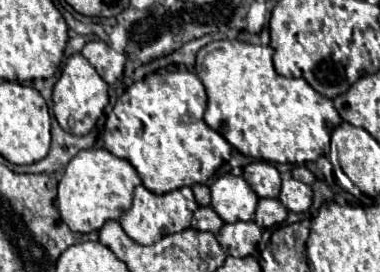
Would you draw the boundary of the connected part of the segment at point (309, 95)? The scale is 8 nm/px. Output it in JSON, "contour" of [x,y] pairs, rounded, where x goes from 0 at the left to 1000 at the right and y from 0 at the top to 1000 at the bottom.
{"contour":[[[561,151],[550,165],[539,165],[524,195],[518,195],[518,232],[513,232],[513,268],[524,276],[529,305],[539,313],[545,327],[545,357],[550,357],[550,379],[545,379],[545,408],[539,408],[539,452],[566,474],[571,489],[582,489],[624,555],[634,555],[639,570],[655,570],[655,577],[671,577],[671,585],[692,585],[692,592],[713,592],[713,599],[766,599],[766,607],[797,607],[797,599],[813,599],[813,592],[829,592],[834,577],[845,570],[861,570],[866,563],[866,511],[871,511],[871,482],[897,452],[897,430],[876,386],[871,364],[839,349],[834,335],[818,327],[818,313],[803,298],[803,290],[755,290],[745,276],[734,276],[724,254],[718,254],[718,180],[713,173],[692,173],[692,165],[661,165],[661,158],[639,158],[639,151]]]}

